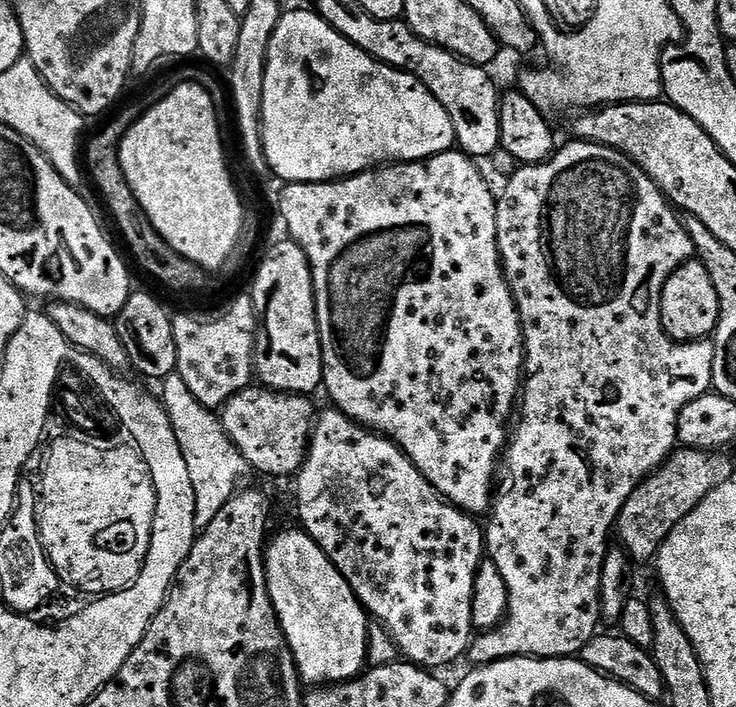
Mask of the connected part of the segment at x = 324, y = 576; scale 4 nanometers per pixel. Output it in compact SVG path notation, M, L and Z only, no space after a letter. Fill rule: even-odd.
M299 527L288 528L276 537L267 541L264 549L264 573L266 586L270 594L270 602L276 611L276 620L288 643L288 649L296 663L296 671L301 681L308 686L327 686L342 684L354 680L365 671L368 659L368 634L370 617L360 605L350 582L342 578L342 574L330 562L330 558L310 538L308 533Z

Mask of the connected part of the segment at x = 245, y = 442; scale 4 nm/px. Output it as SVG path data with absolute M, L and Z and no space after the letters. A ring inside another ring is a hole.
M249 386L224 403L219 413L220 423L224 425L230 442L234 442L242 458L246 458L249 469L253 473L261 472L264 476L289 476L289 478L299 473L301 466L304 465L304 457L314 427L314 411L312 412L312 404L308 400L311 399L304 394L276 392L273 388Z

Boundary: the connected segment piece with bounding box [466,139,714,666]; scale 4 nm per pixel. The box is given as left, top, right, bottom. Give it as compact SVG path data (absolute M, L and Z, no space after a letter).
M573 139L572 144L557 147L552 156L548 160L542 161L541 164L525 164L517 167L516 171L512 173L508 184L504 188L504 193L499 193L496 202L496 229L498 230L498 250L500 251L500 260L504 263L504 277L508 279L508 285L512 291L512 297L516 300L516 309L520 315L520 325L524 331L524 367L522 369L522 395L518 400L518 415L514 420L514 427L511 429L507 445L502 453L502 475L498 480L498 487L494 492L494 499L492 507L487 513L486 531L484 534L484 543L486 545L487 559L492 560L493 564L498 568L498 573L505 579L505 584L508 587L508 611L507 617L503 623L497 625L492 631L481 631L479 635L473 639L472 643L468 645L466 653L466 660L469 660L469 665L483 666L486 664L493 664L499 660L508 660L512 656L534 656L537 658L572 658L575 657L586 646L586 642L590 642L593 636L597 635L596 628L602 624L600 616L600 596L599 596L599 574L602 572L602 564L604 556L607 555L610 544L607 543L608 536L610 540L610 533L616 527L616 519L622 510L622 506L626 502L626 498L630 498L630 494L634 494L634 490L642 483L642 481L664 465L665 460L676 451L678 441L676 439L676 423L678 422L678 414L682 410L682 406L686 406L686 402L694 402L694 398L705 396L712 388L712 371L714 370L714 350L711 346L685 346L683 343L671 340L662 326L662 318L660 317L660 295L666 286L666 282L670 278L670 274L674 274L674 270L678 270L678 266L682 266L686 261L693 259L696 256L696 247L690 238L690 234L684 228L684 221L678 215L677 209L673 207L664 191L648 177L643 170L637 166L626 154L622 154L613 148L607 148L601 144L591 144L585 140Z

